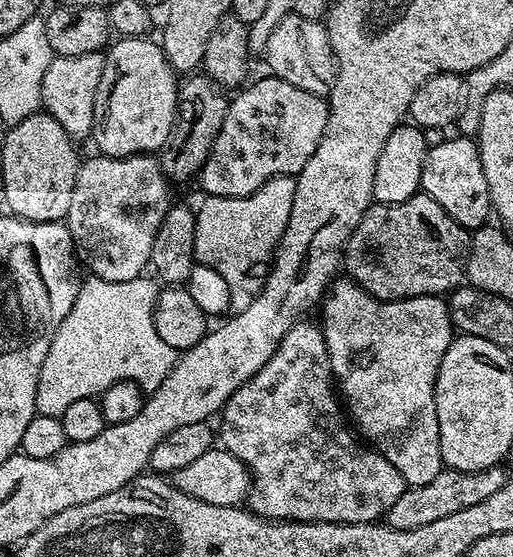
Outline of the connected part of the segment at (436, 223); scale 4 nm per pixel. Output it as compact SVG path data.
M416 193L400 203L372 202L365 217L361 217L357 229L353 229L349 237L341 267L351 282L368 291L375 299L408 299L418 295L443 297L464 282L470 248L468 228L453 221L453 217L449 217L449 213L445 213L445 209L441 209L433 197Z

